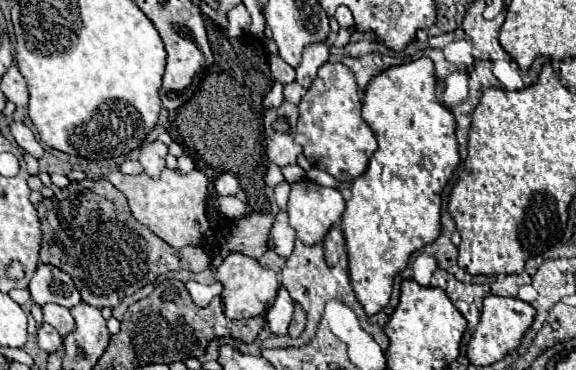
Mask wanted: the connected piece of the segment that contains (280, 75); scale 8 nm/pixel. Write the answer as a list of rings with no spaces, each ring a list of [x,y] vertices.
[[[271,55],[269,57],[269,67],[271,67],[273,79],[279,81],[281,85],[287,85],[287,83],[295,81],[295,69],[291,65],[285,65],[285,61],[281,61],[281,57]]]

